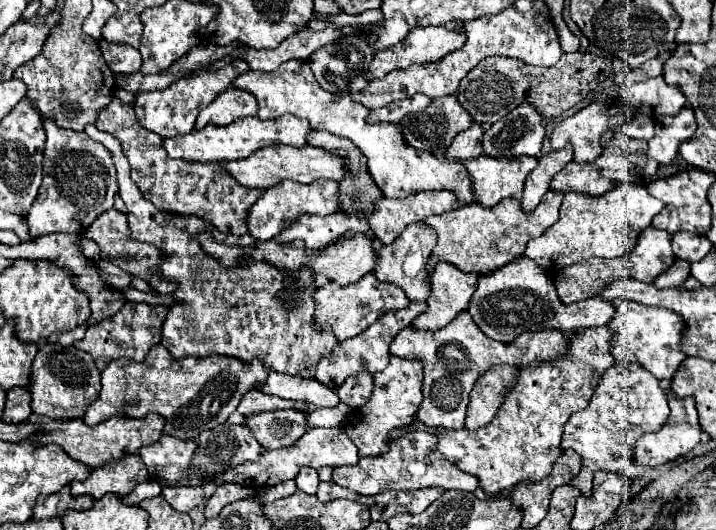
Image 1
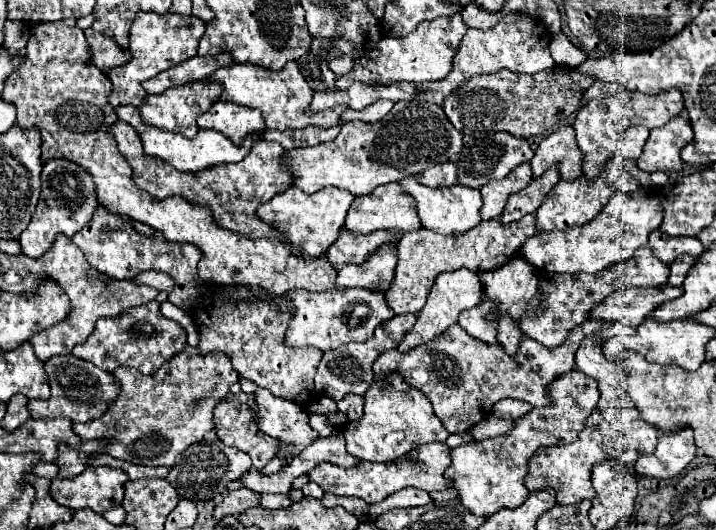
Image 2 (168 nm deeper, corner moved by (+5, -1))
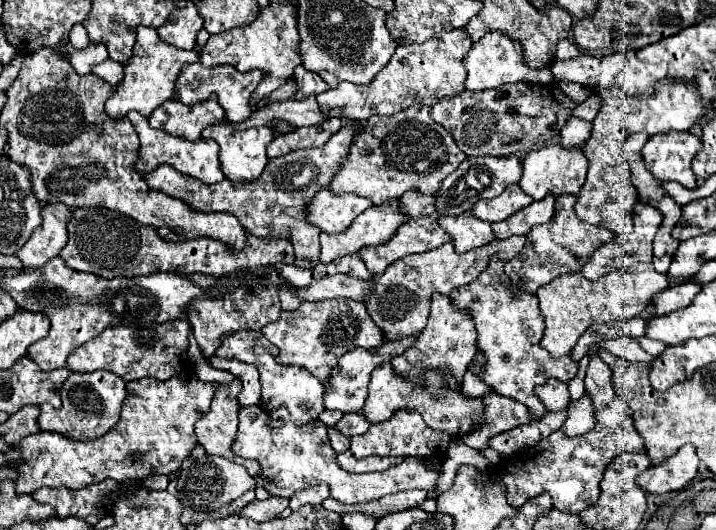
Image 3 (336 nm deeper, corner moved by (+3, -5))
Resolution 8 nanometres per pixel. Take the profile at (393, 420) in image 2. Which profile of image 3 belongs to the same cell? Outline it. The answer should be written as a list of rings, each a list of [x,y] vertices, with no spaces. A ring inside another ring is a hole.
[[[400,409],[396,411],[388,421],[374,423],[366,433],[354,435],[350,439],[350,451],[356,459],[364,459],[368,455],[380,455],[380,457],[444,457],[444,451],[448,449],[448,443],[452,441],[450,435],[444,435],[442,431],[430,429],[418,411]]]

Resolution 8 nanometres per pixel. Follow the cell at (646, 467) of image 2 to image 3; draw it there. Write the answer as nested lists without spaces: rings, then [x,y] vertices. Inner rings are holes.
[[[684,445],[672,457],[652,465],[638,475],[638,485],[650,493],[668,493],[684,489],[698,471],[698,455],[692,445]]]

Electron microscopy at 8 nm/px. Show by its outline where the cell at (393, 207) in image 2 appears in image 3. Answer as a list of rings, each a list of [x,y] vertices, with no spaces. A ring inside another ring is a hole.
[[[390,199],[388,203],[368,207],[352,221],[352,225],[344,233],[338,235],[320,233],[320,261],[330,263],[332,259],[356,253],[360,247],[368,247],[368,245],[376,247],[380,243],[386,243],[392,237],[392,231],[396,231],[396,227],[400,227],[400,223],[404,221],[406,221],[406,213],[400,209],[400,199]]]

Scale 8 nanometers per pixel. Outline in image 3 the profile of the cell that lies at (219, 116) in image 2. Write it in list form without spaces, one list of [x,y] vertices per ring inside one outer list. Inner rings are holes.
[[[228,119],[216,123],[216,125],[208,125],[202,131],[202,137],[206,139],[214,139],[220,145],[220,163],[222,163],[222,171],[226,175],[226,179],[232,181],[252,181],[258,179],[268,157],[266,157],[266,147],[272,143],[274,139],[274,131],[270,127],[250,127],[250,129],[234,129],[232,123]]]

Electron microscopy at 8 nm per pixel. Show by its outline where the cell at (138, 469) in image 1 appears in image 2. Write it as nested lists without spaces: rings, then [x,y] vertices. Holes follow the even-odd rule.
[[[90,467],[86,469],[82,475],[76,475],[72,479],[52,479],[50,485],[50,495],[56,503],[60,503],[62,507],[68,507],[72,511],[78,509],[92,509],[94,513],[104,513],[116,505],[122,503],[124,497],[124,485],[128,481],[128,475],[122,469],[114,469],[114,467]]]

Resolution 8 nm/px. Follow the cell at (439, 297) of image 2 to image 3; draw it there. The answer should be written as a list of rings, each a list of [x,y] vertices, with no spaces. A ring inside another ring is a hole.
[[[436,293],[432,295],[432,311],[428,317],[428,325],[420,331],[416,343],[406,349],[402,355],[392,359],[392,367],[396,373],[418,381],[416,377],[424,373],[428,367],[452,367],[452,375],[456,375],[458,383],[462,383],[462,375],[468,369],[468,363],[472,361],[472,355],[476,351],[476,327],[470,311],[460,309],[452,303],[452,297]]]

